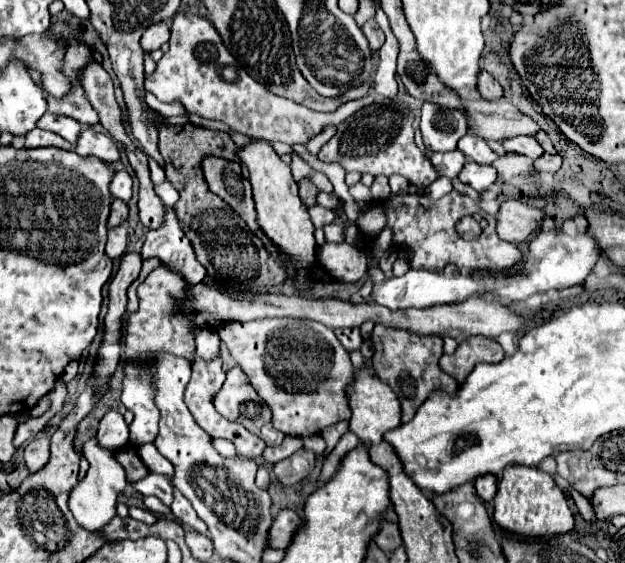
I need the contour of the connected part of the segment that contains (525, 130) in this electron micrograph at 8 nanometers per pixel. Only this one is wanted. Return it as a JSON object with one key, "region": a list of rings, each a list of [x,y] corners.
{"region":[[[506,99],[500,101],[464,101],[464,117],[468,119],[468,129],[472,135],[480,135],[490,141],[504,141],[518,135],[534,137],[540,125],[520,113]]]}

